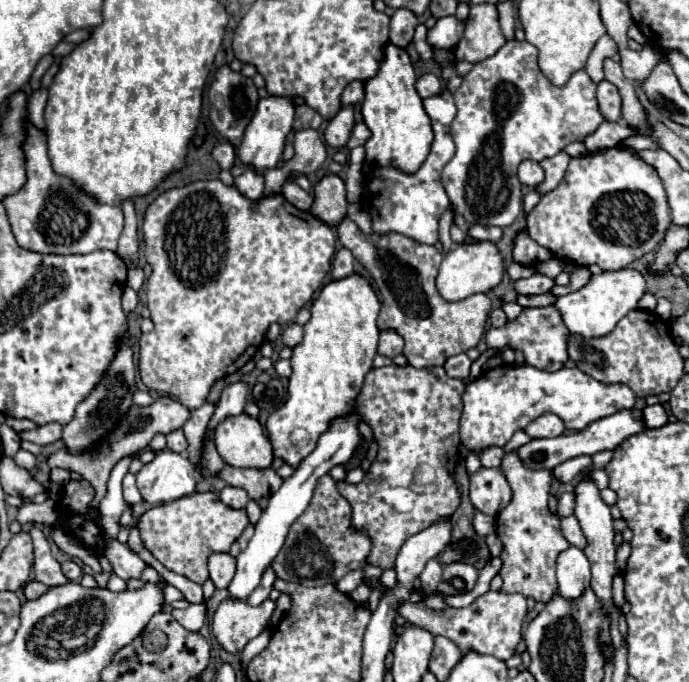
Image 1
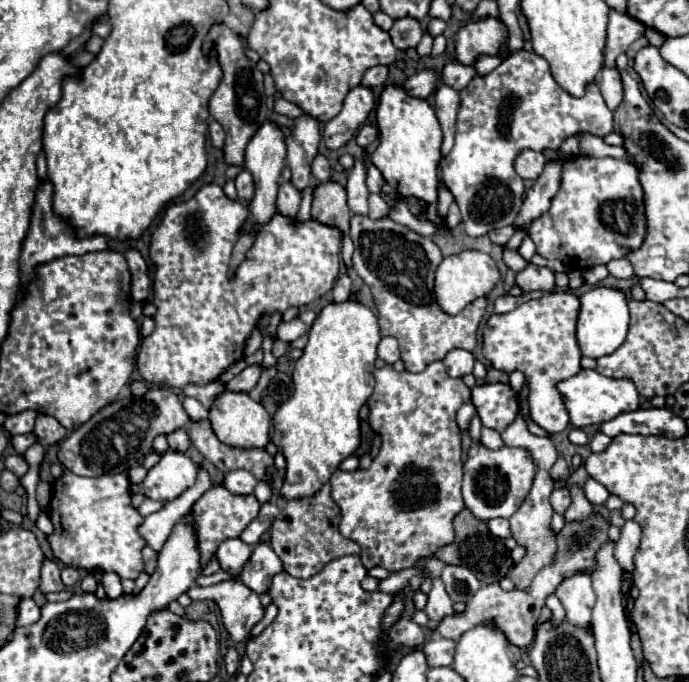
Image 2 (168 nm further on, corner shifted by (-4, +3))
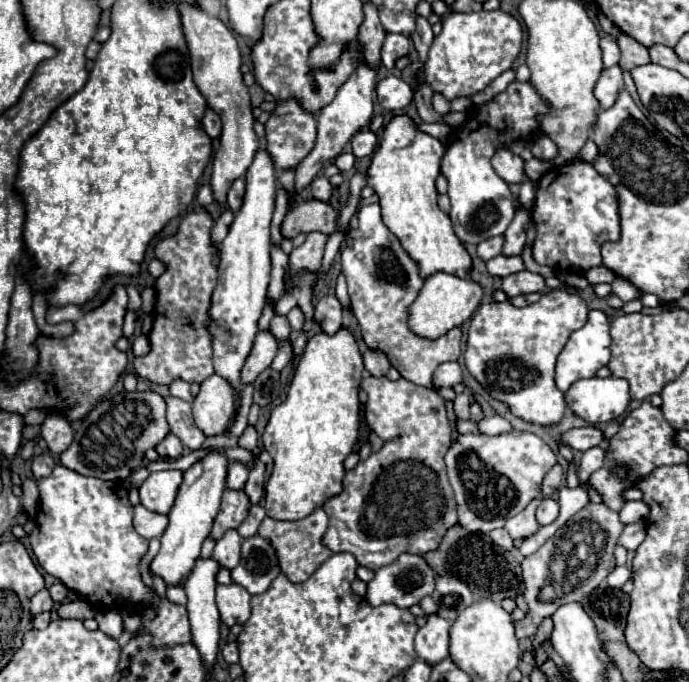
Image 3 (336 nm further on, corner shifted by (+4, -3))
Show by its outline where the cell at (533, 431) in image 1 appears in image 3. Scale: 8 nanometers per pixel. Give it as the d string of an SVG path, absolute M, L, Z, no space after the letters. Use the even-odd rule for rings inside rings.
M564 288L544 292L536 304L530 304L526 308L514 308L508 300L502 304L498 302L480 304L480 308L472 316L472 324L468 330L468 342L464 352L466 368L492 396L500 396L500 400L510 408L514 416L538 426L556 426L560 424L566 412L564 394L558 390L554 380L556 360L570 332L584 326L586 314L588 314L586 302L578 294L570 294Z

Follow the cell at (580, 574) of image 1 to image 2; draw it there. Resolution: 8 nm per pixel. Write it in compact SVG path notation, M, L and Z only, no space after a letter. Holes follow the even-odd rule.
M580 572L580 574L574 574L572 578L564 580L558 586L556 596L560 598L560 602L566 610L568 622L572 622L574 626L580 626L582 630L588 630L592 634L590 614L592 614L592 606L596 604L596 594L592 590L592 582L590 582L588 574Z

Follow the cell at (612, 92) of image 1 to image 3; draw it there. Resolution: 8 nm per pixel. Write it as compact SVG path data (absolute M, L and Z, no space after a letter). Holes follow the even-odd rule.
M612 66L612 68L606 68L602 70L596 86L594 86L594 96L596 100L600 102L600 108L606 110L610 108L614 102L616 102L616 96L622 88L622 70L620 66Z

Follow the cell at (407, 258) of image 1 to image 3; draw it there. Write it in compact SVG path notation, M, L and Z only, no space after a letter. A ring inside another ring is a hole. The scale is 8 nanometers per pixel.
M380 204L362 206L358 212L360 226L348 230L342 246L342 272L348 280L348 294L354 308L354 314L362 326L362 338L368 348L382 350L390 364L410 382L435 390L447 401L454 401L456 393L452 388L436 388L432 382L434 370L448 360L458 360L462 348L462 328L456 326L444 336L432 340L414 334L408 328L408 308L422 290L422 276L418 264L402 248L400 240L388 230L382 220Z

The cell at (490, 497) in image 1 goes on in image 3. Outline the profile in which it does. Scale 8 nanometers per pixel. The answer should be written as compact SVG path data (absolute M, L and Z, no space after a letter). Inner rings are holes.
M512 430L504 436L486 436L486 434L462 436L460 434L446 454L448 478L454 488L454 496L458 504L458 524L468 532L484 532L484 534L490 532L492 528L502 528L508 518L522 512L532 498L542 494L540 490L542 478L554 464L556 464L556 456L550 450L550 446L538 436L528 434L528 432Z

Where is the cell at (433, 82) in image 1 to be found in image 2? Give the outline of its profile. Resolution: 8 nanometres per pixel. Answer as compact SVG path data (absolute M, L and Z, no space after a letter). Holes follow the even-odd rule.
M422 70L406 78L404 90L414 98L428 98L434 92L434 84L436 84L436 74L432 70Z

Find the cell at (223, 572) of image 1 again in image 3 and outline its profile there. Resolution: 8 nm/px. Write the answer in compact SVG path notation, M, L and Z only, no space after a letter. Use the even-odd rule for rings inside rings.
M228 530L214 546L214 560L222 566L232 570L240 562L240 548L242 548L242 538L236 530Z

